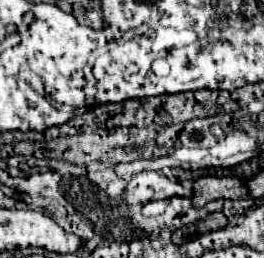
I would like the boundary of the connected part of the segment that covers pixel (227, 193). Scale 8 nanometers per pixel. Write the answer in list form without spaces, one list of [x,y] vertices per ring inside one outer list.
[[[200,177],[194,183],[194,207],[204,207],[210,201],[216,199],[240,199],[248,195],[248,187],[238,177]]]

